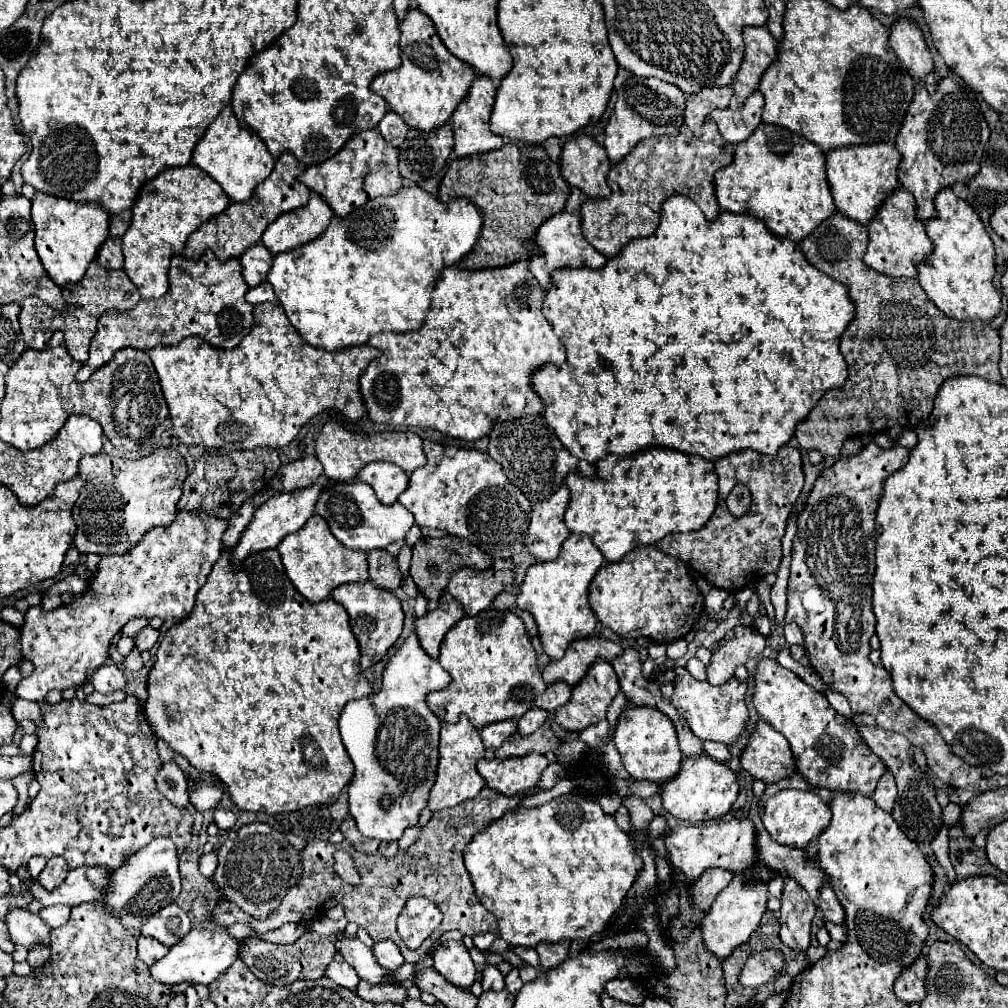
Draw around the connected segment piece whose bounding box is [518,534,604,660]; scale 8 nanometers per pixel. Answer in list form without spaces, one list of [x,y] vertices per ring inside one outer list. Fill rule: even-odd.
[[[570,534],[556,560],[536,562],[528,568],[526,578],[518,592],[518,606],[532,612],[544,652],[552,660],[560,660],[570,642],[586,638],[596,628],[596,616],[588,604],[588,586],[604,564],[604,556],[592,544],[590,536]]]

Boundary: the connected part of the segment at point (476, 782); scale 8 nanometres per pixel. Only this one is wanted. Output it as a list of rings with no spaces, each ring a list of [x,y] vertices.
[[[460,716],[460,722],[440,726],[440,764],[436,774],[436,784],[432,788],[428,808],[432,812],[452,808],[468,798],[474,798],[484,788],[484,778],[476,770],[476,762],[484,758],[484,744],[480,730],[468,722],[468,716]]]

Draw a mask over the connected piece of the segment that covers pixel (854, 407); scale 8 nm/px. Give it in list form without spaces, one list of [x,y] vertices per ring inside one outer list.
[[[834,214],[824,224],[820,224],[808,238],[800,242],[804,256],[812,266],[830,276],[832,280],[848,286],[850,298],[856,304],[856,318],[850,322],[842,334],[840,350],[848,364],[848,380],[842,388],[826,392],[826,396],[816,404],[810,416],[796,428],[796,440],[802,450],[818,450],[824,458],[838,456],[846,438],[856,436],[876,436],[888,428],[916,428],[928,422],[934,398],[940,386],[948,378],[956,376],[978,376],[988,382],[1000,382],[998,362],[1000,362],[1000,336],[990,324],[984,322],[958,322],[946,318],[924,294],[918,280],[914,278],[890,278],[878,274],[862,262],[868,246],[868,230],[858,222],[846,218],[844,214]]]

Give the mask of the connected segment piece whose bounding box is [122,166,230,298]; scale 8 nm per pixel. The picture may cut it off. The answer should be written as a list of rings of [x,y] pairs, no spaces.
[[[182,166],[182,168],[168,168],[160,176],[156,176],[152,182],[146,182],[136,198],[136,204],[132,208],[132,224],[122,236],[122,250],[124,250],[124,272],[128,278],[136,284],[142,298],[160,298],[168,292],[168,268],[170,258],[176,254],[182,254],[182,248],[188,240],[188,236],[198,230],[206,220],[212,216],[222,214],[230,204],[228,194],[220,188],[218,182],[214,182],[204,170],[198,166]]]

